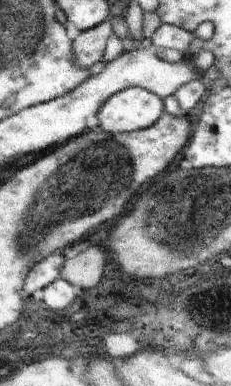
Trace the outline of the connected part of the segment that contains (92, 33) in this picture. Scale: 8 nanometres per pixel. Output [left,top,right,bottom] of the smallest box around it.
[74,20,114,70]

